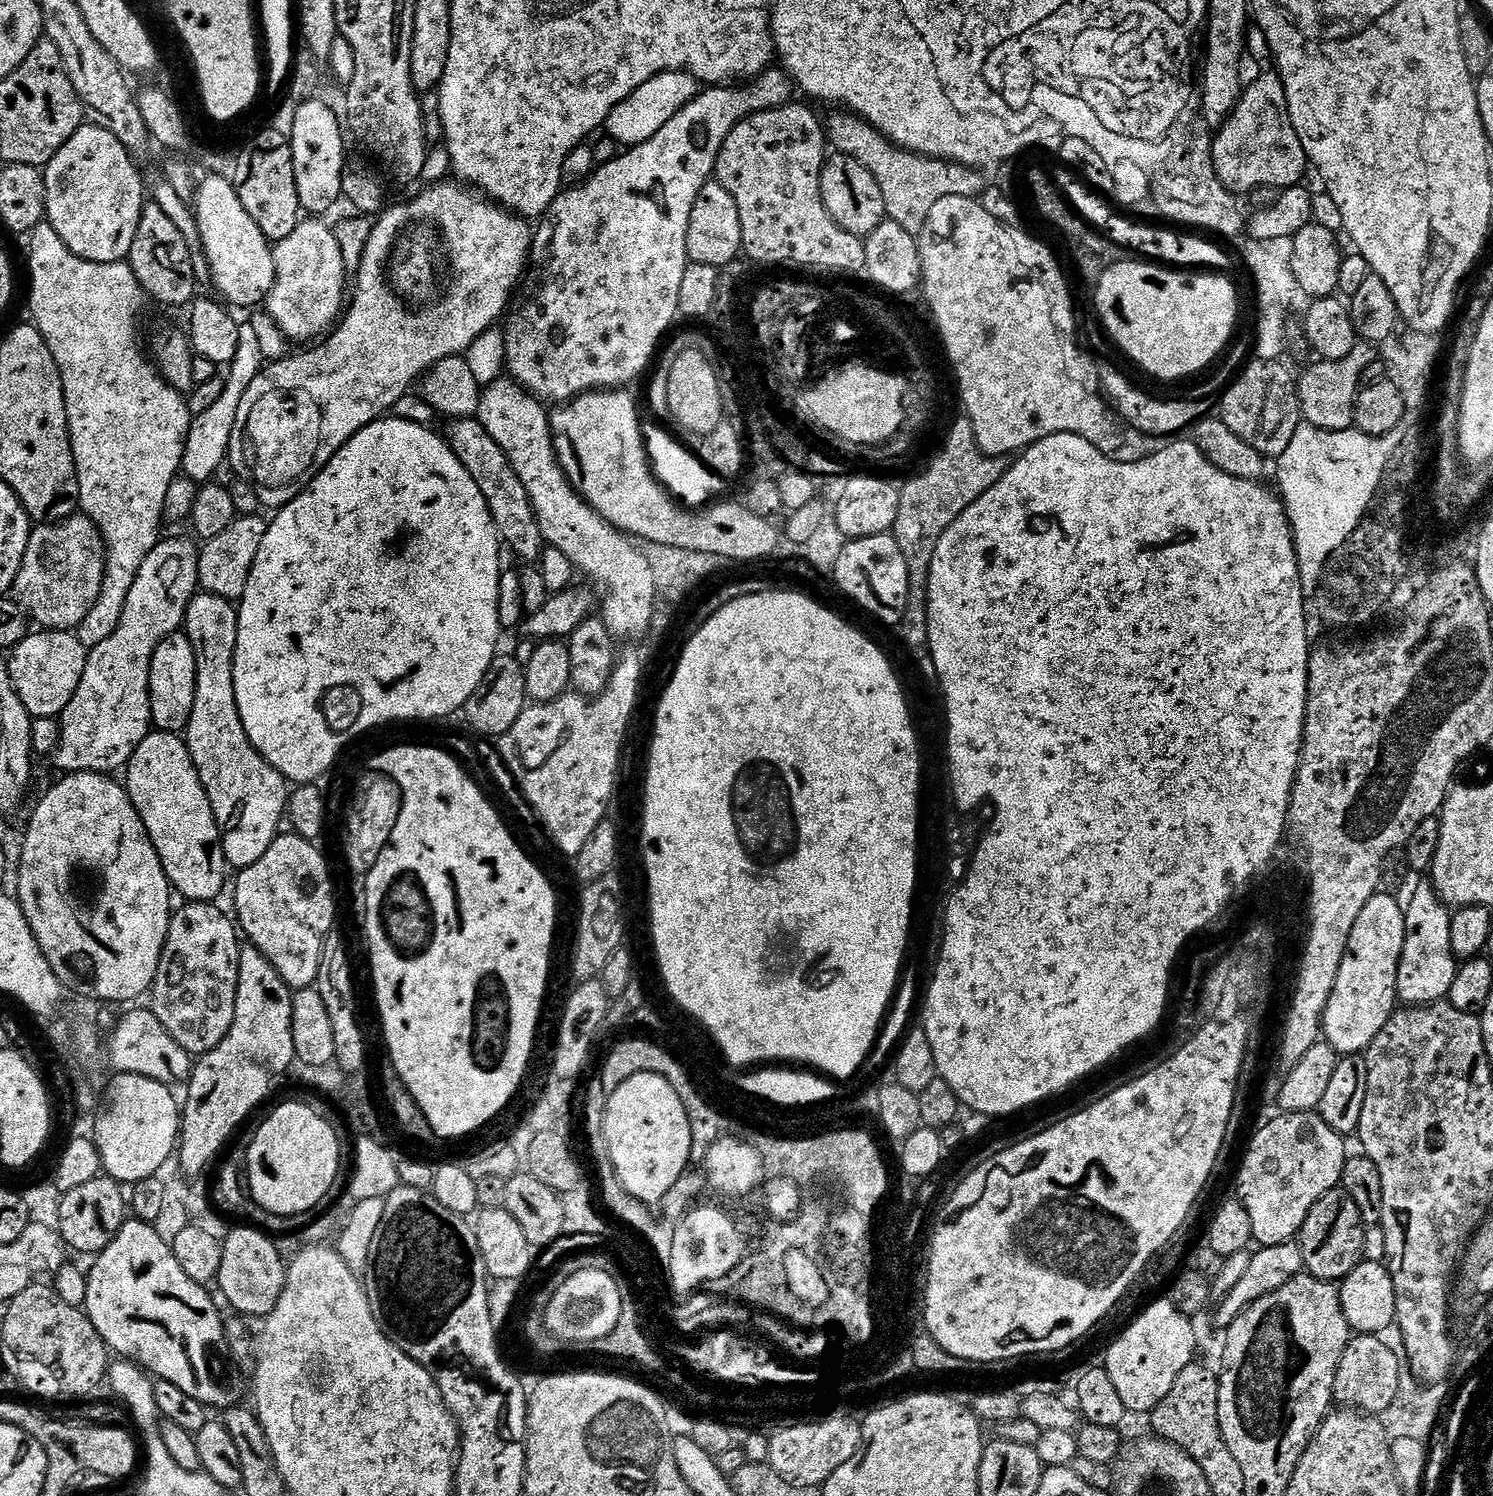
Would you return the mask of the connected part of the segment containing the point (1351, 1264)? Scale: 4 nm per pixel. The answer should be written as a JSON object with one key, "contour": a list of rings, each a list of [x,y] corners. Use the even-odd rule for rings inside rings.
{"contour":[[[1343,1186],[1336,1187],[1332,1192],[1326,1193],[1310,1210],[1307,1223],[1322,1227],[1322,1232],[1304,1230],[1298,1236],[1298,1243],[1304,1252],[1304,1267],[1307,1274],[1324,1281],[1343,1282],[1366,1256],[1364,1254],[1366,1225],[1358,1202]]]}

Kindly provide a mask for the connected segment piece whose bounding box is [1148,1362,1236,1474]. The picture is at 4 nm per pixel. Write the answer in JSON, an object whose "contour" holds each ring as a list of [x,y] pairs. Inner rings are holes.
{"contour":[[[1199,1362],[1190,1363],[1180,1372],[1172,1390],[1148,1418],[1155,1431],[1153,1433],[1159,1439],[1174,1442],[1186,1450],[1209,1474],[1233,1471],[1236,1465],[1219,1426],[1219,1386],[1219,1375],[1215,1369],[1202,1366]]]}

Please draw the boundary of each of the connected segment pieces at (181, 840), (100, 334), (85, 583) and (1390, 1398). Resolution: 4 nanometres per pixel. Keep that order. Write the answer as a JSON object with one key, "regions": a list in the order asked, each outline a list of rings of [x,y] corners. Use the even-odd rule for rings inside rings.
{"regions":[[[[159,730],[149,731],[148,737],[136,747],[136,752],[132,755],[132,759],[126,765],[126,773],[128,772],[128,780],[126,779],[126,787],[128,797],[132,800],[132,805],[138,810],[138,814],[142,818],[142,822],[148,831],[148,837],[152,840],[152,845],[158,850],[158,858],[162,862],[162,866],[166,870],[168,880],[172,884],[173,889],[177,893],[180,892],[188,902],[212,902],[217,898],[216,895],[224,888],[224,879],[227,878],[228,872],[230,876],[230,868],[224,859],[224,846],[220,842],[220,827],[214,818],[214,810],[210,806],[210,798],[206,794],[206,790],[202,784],[202,778],[196,769],[196,763],[192,760],[192,755],[188,749],[187,743],[175,732],[161,732]]],[[[45,222],[33,228],[28,240],[28,268],[32,271],[32,293],[28,296],[28,308],[32,311],[31,323],[44,336],[44,341],[52,351],[52,357],[60,368],[60,377],[64,383],[64,397],[66,398],[66,414],[68,415],[68,433],[72,439],[72,453],[76,463],[76,473],[80,483],[80,491],[84,494],[84,504],[87,504],[88,512],[92,517],[103,525],[104,531],[111,541],[111,557],[108,560],[108,572],[111,574],[130,574],[135,571],[136,564],[140,563],[140,556],[146,556],[156,543],[159,543],[162,530],[156,527],[156,521],[163,521],[160,517],[160,503],[164,499],[164,491],[167,487],[173,487],[177,472],[181,471],[184,463],[184,449],[189,439],[188,427],[194,424],[194,416],[188,413],[188,404],[183,395],[177,392],[159,371],[154,367],[153,361],[148,360],[140,353],[140,340],[136,337],[136,319],[144,308],[145,293],[140,283],[136,281],[136,275],[132,265],[127,262],[119,264],[99,264],[83,260],[81,256],[75,256],[70,249],[64,245],[64,239],[52,229],[51,224]]],[[[70,516],[56,524],[58,532],[44,522],[35,525],[13,584],[16,602],[31,621],[45,631],[73,631],[91,615],[97,602],[100,564],[94,558],[86,558],[86,546],[78,544],[76,536],[70,540],[70,528],[78,524],[78,520]]],[[[1377,1335],[1351,1337],[1343,1352],[1335,1376],[1334,1397],[1343,1407],[1370,1414],[1381,1414],[1394,1402],[1400,1382],[1400,1360]]]]}

